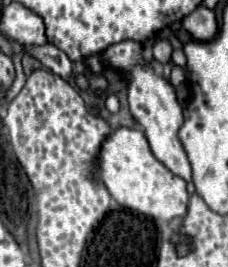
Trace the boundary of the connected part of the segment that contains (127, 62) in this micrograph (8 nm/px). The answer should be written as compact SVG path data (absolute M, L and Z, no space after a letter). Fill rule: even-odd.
M120 41L120 43L116 43L116 45L110 45L102 57L92 55L90 59L86 59L86 65L88 65L94 73L100 73L104 65L112 65L112 67L116 67L116 69L122 69L124 73L130 73L130 75L128 75L128 83L130 83L130 87L128 87L130 113L132 113L134 119L142 125L154 157L156 157L160 163L164 163L174 175L182 177L184 181L190 181L190 179L192 179L190 161L186 159L184 147L180 145L180 139L178 139L180 125L184 123L182 107L180 107L178 101L176 101L176 93L174 93L172 85L166 83L162 77L158 77L158 75L154 73L152 65L142 59L142 47L140 47L140 43Z

